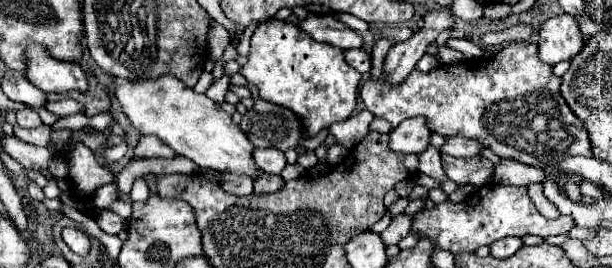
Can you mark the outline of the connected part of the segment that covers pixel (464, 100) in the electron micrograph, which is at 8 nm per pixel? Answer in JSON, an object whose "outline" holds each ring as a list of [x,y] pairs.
{"outline":[[[529,41],[507,43],[493,57],[483,59],[465,59],[457,65],[439,65],[427,73],[413,69],[407,79],[399,85],[389,85],[385,75],[377,79],[367,79],[359,91],[360,98],[367,110],[377,117],[387,119],[393,127],[409,117],[423,115],[429,121],[429,129],[443,137],[461,135],[479,141],[483,147],[497,153],[501,159],[513,159],[533,167],[545,167],[561,163],[567,157],[583,155],[593,157],[591,139],[583,121],[567,107],[565,99],[559,93],[561,77],[555,77],[553,67],[543,63],[537,55],[537,45]]]}

